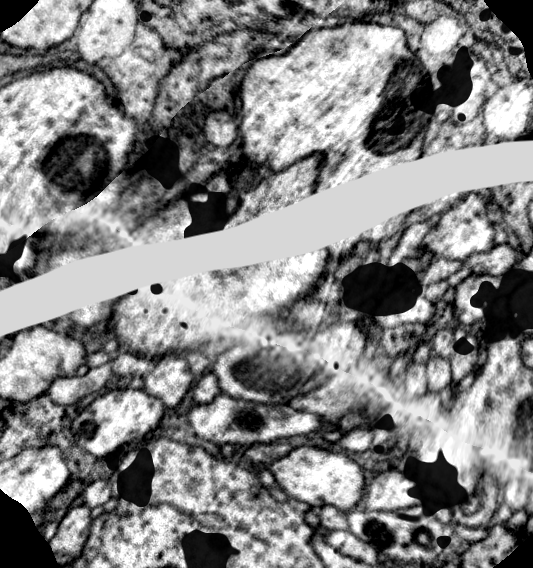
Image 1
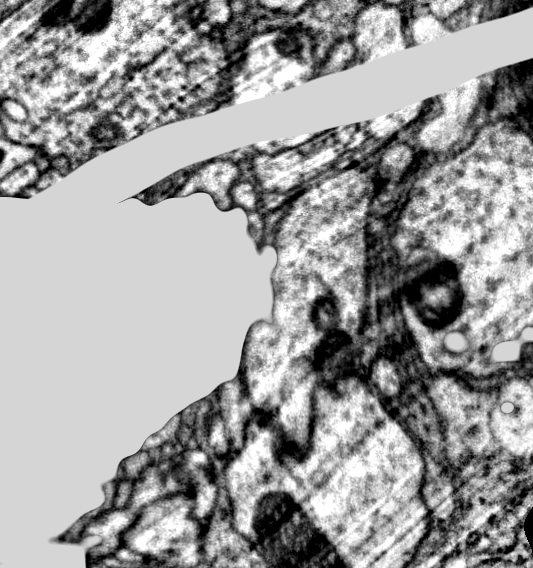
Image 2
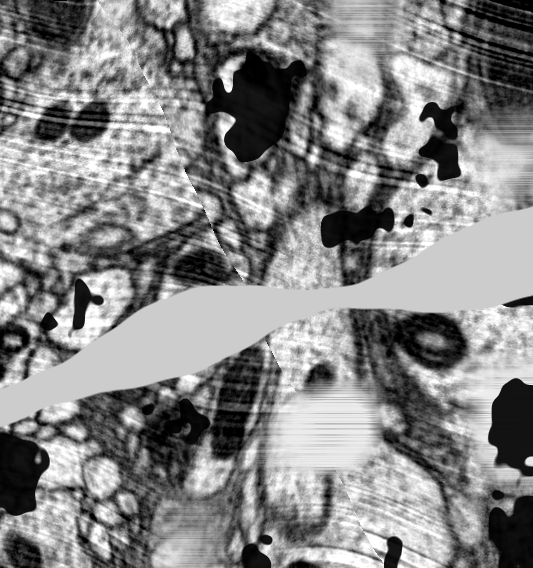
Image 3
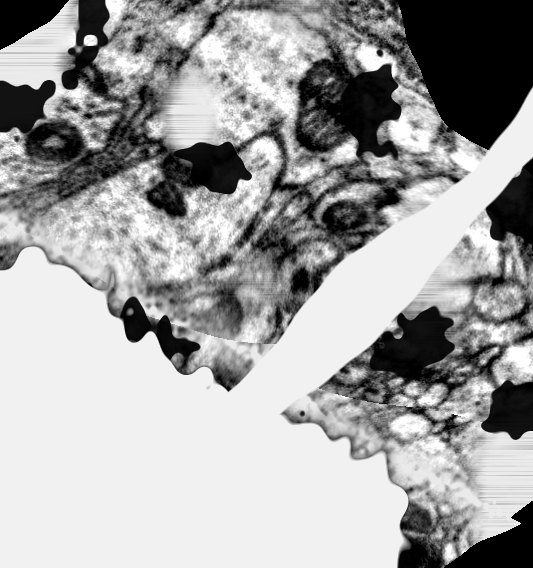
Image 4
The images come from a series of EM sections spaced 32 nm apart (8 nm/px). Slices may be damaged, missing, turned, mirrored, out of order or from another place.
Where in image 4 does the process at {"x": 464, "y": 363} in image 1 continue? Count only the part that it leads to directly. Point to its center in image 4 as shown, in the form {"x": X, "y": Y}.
{"x": 435, "y": 394}

